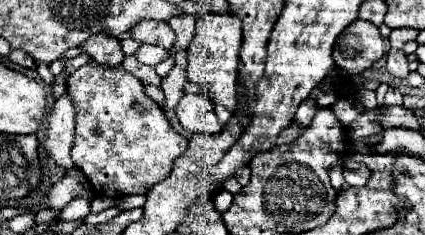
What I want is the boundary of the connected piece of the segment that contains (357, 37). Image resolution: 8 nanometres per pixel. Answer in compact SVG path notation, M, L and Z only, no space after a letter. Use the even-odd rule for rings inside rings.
M355 20L349 24L333 46L333 58L339 68L349 70L351 76L361 74L385 54L385 44L375 24Z

